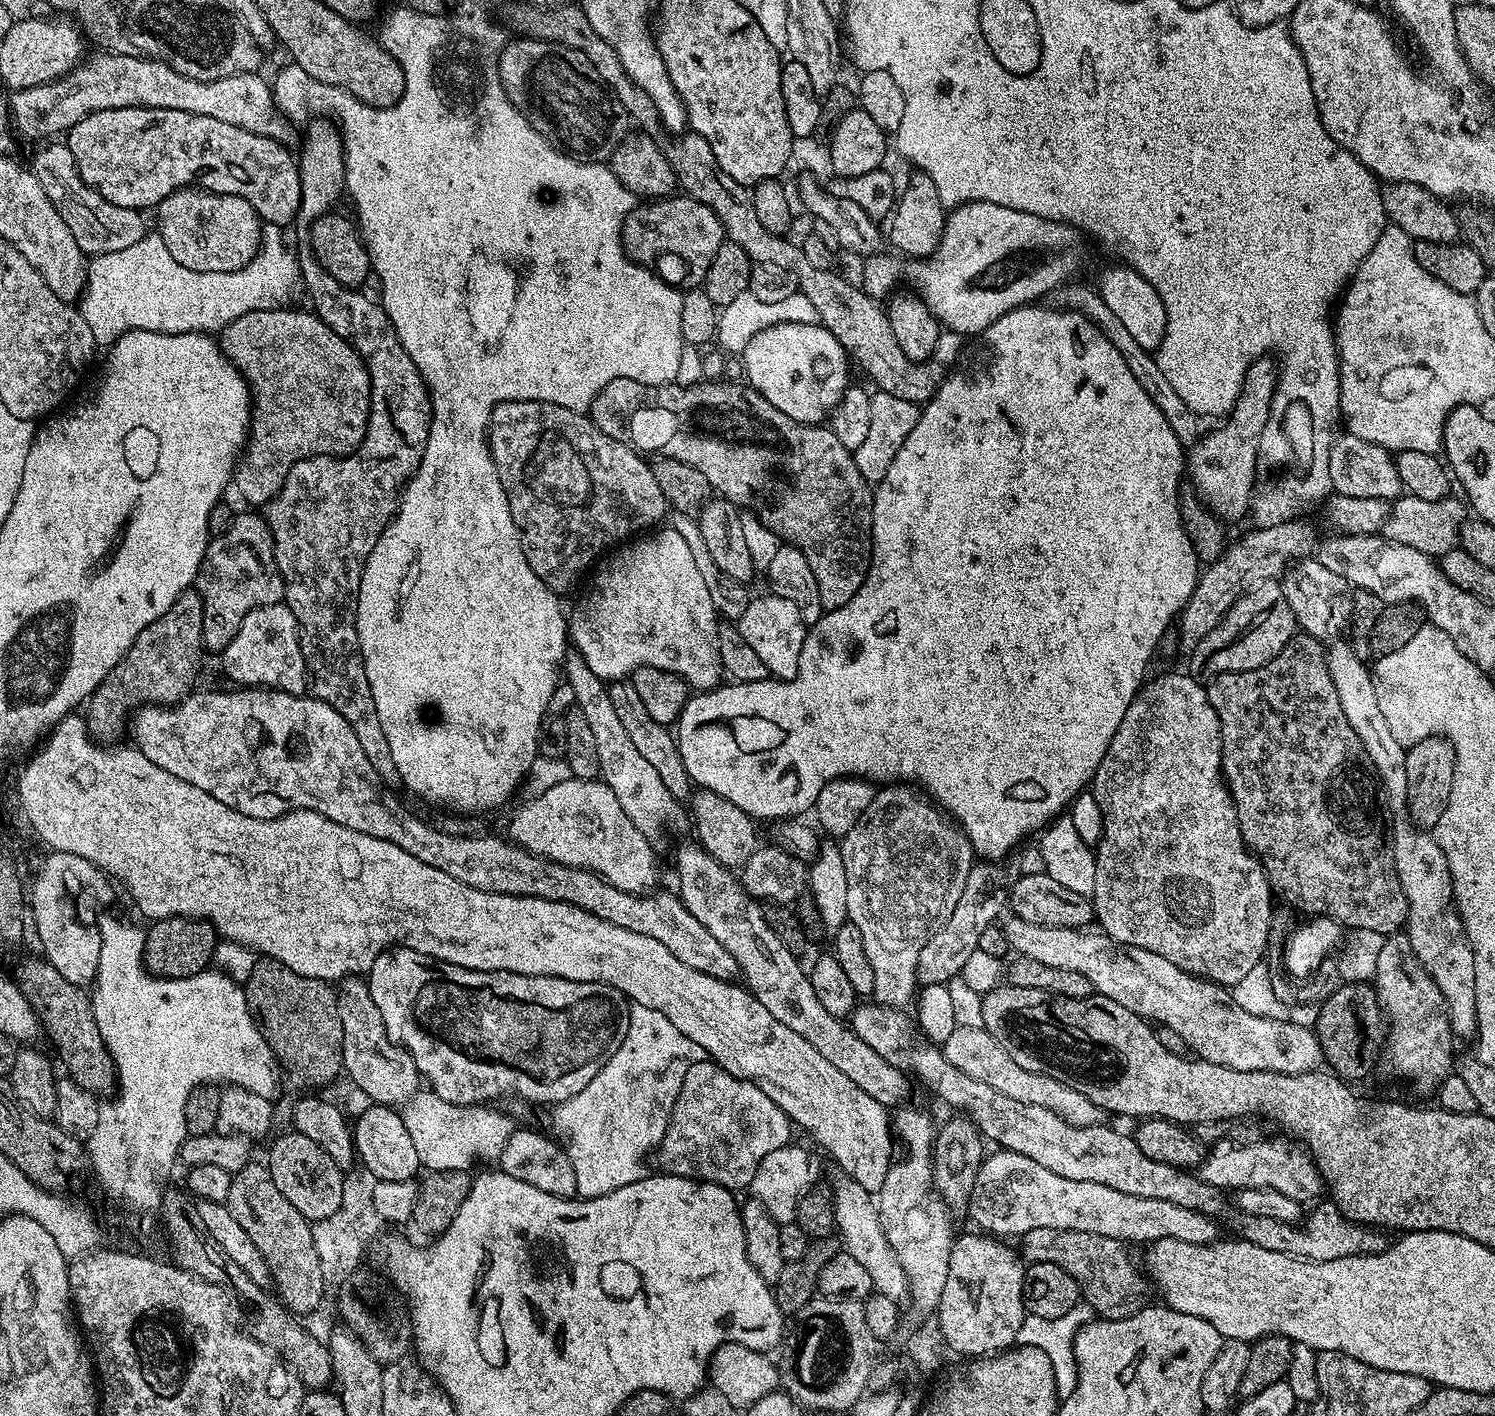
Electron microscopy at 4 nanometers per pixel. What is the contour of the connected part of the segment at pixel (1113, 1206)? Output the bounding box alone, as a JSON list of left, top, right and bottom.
[967,1150,1218,1246]

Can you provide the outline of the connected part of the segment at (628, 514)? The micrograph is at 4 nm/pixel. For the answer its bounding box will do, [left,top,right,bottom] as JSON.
[488,400,669,594]

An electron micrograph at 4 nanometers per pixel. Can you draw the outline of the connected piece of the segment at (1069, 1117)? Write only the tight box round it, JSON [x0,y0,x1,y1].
[942,1026,1105,1126]

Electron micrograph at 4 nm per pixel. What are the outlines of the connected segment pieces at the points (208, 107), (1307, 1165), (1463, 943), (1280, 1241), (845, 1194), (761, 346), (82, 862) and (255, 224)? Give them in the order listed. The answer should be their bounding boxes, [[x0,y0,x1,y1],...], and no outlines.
[[10,50,274,142],[1198,1138,1325,1206],[1326,638,1477,1040],[1236,1202,1386,1262],[832,1178,909,1302],[742,322,850,425],[28,851,112,987],[155,186,262,271]]

